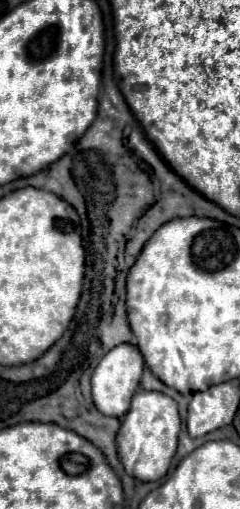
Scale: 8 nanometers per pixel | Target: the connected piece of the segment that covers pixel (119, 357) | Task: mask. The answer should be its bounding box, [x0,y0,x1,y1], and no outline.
[91,343,143,417]

